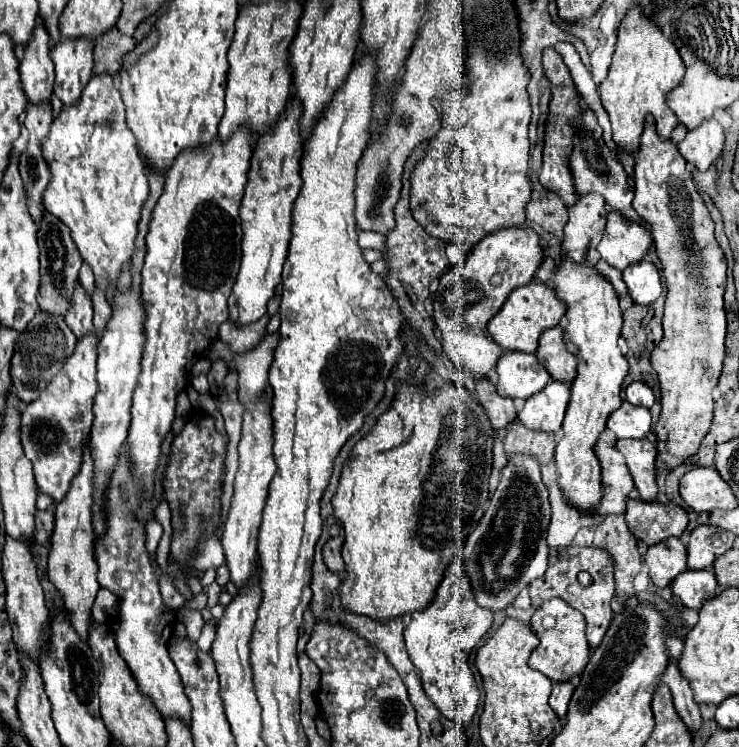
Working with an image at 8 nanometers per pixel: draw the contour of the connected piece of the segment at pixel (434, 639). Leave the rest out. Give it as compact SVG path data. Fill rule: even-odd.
M454 555L452 563L444 573L442 583L436 589L434 601L424 611L412 613L410 623L404 629L406 651L412 665L418 669L422 677L424 691L430 695L430 699L434 699L434 705L448 719L454 719L460 725L468 725L478 707L480 691L474 683L468 659L472 649L492 627L492 621L494 613L486 611L474 601L470 577L466 575L460 557Z

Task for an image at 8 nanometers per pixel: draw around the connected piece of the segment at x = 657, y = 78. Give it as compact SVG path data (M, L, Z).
M638 5L630 7L618 29L618 43L612 55L610 71L598 85L602 105L608 111L612 123L612 139L622 151L638 151L646 115L654 117L660 139L670 139L670 133L678 125L678 117L666 105L666 93L682 81L682 75L684 63L674 43L664 37L662 31L648 17L642 15Z

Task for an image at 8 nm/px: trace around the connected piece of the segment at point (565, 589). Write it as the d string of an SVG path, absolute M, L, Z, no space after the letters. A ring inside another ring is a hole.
M556 547L550 549L550 559L548 559L548 569L546 575L542 575L540 579L534 579L534 583L530 583L530 599L534 607L540 607L544 601L552 599L552 597L560 597L564 599L570 607L578 609L584 619L586 619L586 639L590 643L590 647L598 647L606 629L612 623L612 597L614 597L614 561L610 559L610 553L606 549L600 547ZM580 571L588 571L594 579L594 583L590 587L582 587L578 583L578 573Z

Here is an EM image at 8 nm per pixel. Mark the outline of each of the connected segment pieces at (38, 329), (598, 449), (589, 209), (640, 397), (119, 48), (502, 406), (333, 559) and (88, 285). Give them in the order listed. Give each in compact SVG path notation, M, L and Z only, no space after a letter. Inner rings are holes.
M38 311L38 315L30 321L30 327L20 333L16 339L16 349L12 357L12 385L24 403L32 403L52 381L52 377L62 369L64 361L72 355L76 347L76 335L64 321L64 315L46 315L46 311Z
M604 441L594 445L594 453L602 467L602 501L596 505L596 509L590 509L588 515L622 515L626 511L628 495L634 489L624 457L614 445Z
M578 195L578 203L568 207L568 223L564 227L562 251L580 261L586 249L604 233L606 201L602 195Z
M634 381L634 383L630 383L626 389L624 389L624 395L626 395L626 401L628 403L632 403L632 405L642 405L642 407L652 407L654 405L654 393L652 393L652 389L646 385L646 383L642 383L642 381Z
M116 27L106 31L102 39L96 39L96 49L94 49L94 73L118 73L122 67L122 57L128 53L136 41L130 35L122 35Z
M488 379L476 381L476 397L478 397L480 405L484 407L484 411L488 413L488 419L496 431L506 429L516 419L514 401L500 397Z
M338 535L338 537L328 539L326 545L324 545L324 549L322 549L322 557L324 557L326 567L330 571L334 571L338 577L344 577L344 561L342 561L342 555L340 555L342 543L344 543L344 537Z
M82 263L82 271L80 271L80 283L84 283L82 287L92 295L94 293L94 273L92 267L88 263Z

